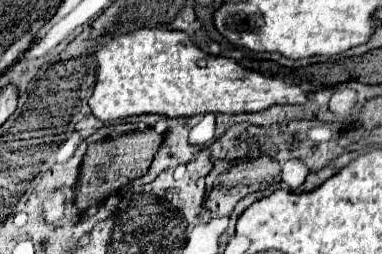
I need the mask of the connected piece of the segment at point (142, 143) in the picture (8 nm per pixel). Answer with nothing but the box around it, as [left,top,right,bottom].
[75,129,163,213]

